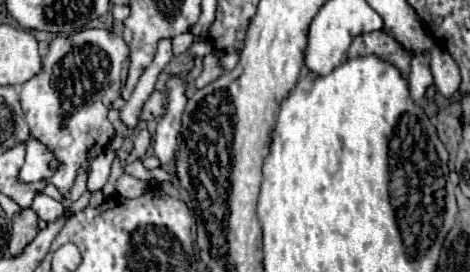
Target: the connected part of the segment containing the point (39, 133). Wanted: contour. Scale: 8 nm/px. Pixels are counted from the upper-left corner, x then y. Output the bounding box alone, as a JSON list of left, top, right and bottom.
[19,28,129,198]

